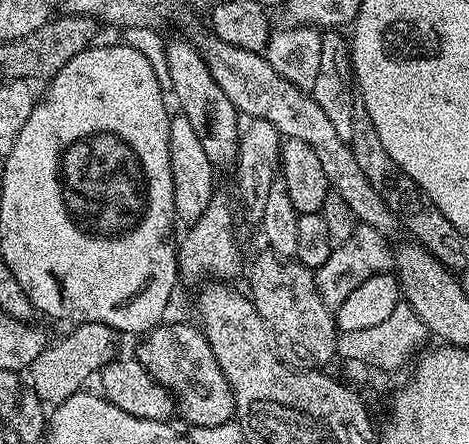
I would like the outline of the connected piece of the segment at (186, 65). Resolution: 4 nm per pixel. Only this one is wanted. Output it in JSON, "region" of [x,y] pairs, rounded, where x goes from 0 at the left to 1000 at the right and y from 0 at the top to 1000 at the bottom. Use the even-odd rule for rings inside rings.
{"region":[[[401,88],[362,90],[352,104],[356,124],[356,160],[365,160],[365,187],[358,198],[377,216],[384,252],[407,268],[407,288],[424,304],[424,322],[433,322],[433,340],[441,340],[441,358],[458,376],[495,374],[505,360],[505,322],[514,313],[516,284],[505,282],[510,257],[501,232],[484,223],[484,212],[450,169],[441,142],[431,133],[426,115]]]}

